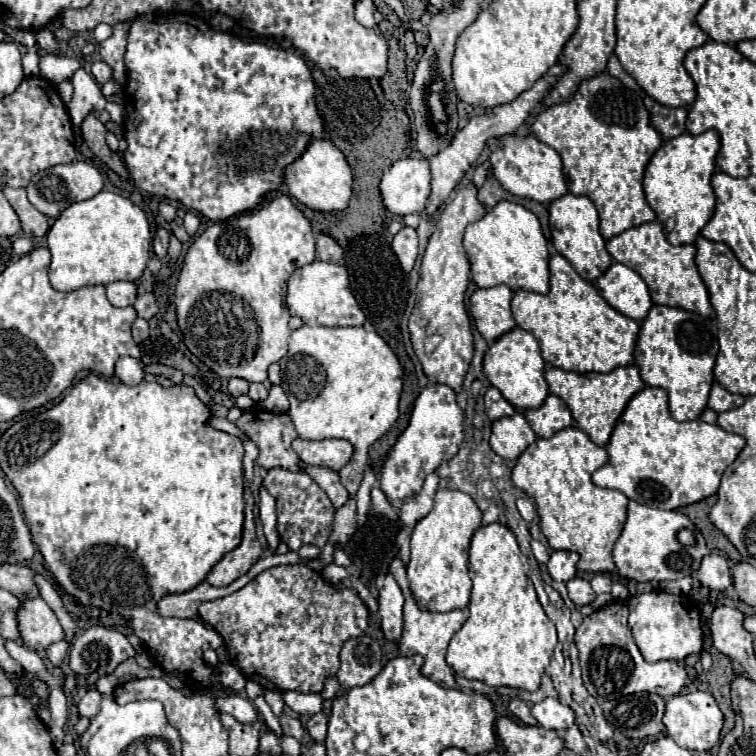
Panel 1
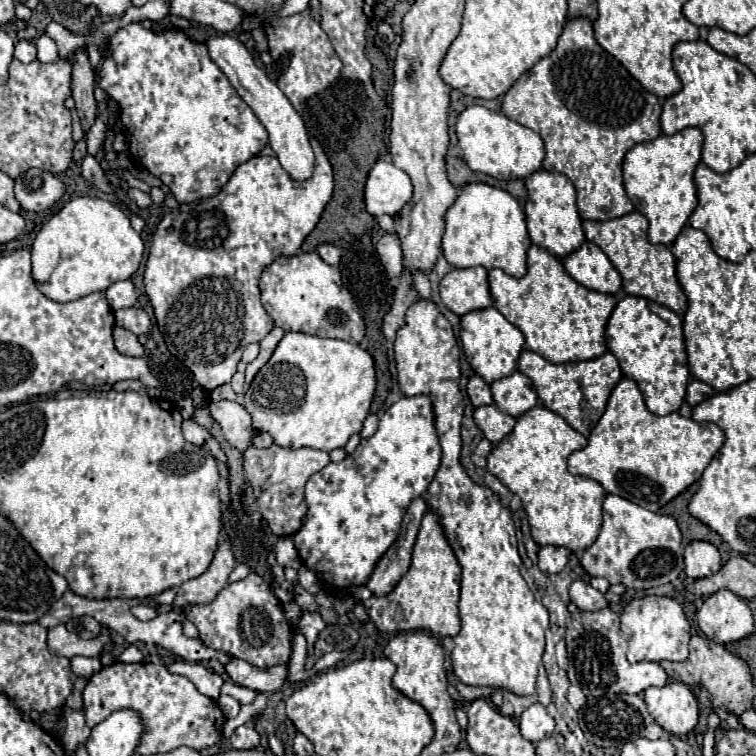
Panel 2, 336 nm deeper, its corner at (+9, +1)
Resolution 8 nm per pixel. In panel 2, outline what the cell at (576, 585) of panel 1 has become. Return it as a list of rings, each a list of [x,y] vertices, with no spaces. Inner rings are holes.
[[[581,579],[573,581],[573,585],[569,587],[569,597],[571,603],[575,603],[581,611],[599,611],[607,607],[607,599],[603,597],[603,593],[599,593]]]

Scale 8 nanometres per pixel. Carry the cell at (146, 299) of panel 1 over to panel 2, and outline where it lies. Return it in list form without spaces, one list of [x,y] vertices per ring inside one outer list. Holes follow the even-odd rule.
[[[129,307],[129,309],[121,309],[115,313],[115,323],[119,327],[125,327],[129,331],[133,331],[135,335],[147,333],[149,331],[149,315],[141,309],[141,307]]]

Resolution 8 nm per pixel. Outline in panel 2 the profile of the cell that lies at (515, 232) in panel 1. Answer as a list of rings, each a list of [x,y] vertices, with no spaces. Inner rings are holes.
[[[469,183],[445,213],[445,235],[441,247],[451,267],[503,269],[507,275],[523,277],[527,273],[527,249],[531,247],[525,213],[517,199],[507,191],[485,183]]]

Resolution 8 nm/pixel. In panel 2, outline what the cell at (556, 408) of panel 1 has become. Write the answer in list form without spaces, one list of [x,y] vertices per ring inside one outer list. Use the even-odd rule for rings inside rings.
[[[515,371],[511,377],[503,377],[495,381],[491,385],[491,391],[495,405],[513,417],[525,415],[539,401],[531,379],[521,371]]]

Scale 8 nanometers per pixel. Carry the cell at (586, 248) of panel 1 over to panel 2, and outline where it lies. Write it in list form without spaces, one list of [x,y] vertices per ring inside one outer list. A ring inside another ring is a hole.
[[[545,169],[533,173],[525,179],[527,185],[527,203],[525,203],[525,215],[527,215],[527,231],[535,245],[545,247],[551,255],[557,255],[559,259],[571,255],[585,243],[585,233],[581,227],[581,217],[577,211],[577,197],[575,187],[565,175],[561,173],[549,173]]]

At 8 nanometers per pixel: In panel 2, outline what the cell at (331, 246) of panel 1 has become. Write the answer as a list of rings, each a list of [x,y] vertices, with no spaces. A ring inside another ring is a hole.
[[[319,245],[317,247],[317,253],[329,265],[337,265],[339,259],[341,259],[341,251],[335,245]]]

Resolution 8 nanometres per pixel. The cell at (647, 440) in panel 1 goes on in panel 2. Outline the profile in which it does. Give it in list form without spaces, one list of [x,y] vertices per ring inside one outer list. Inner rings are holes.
[[[623,377],[613,389],[603,417],[591,431],[587,447],[575,451],[569,457],[569,471],[573,475],[583,475],[599,481],[605,487],[605,491],[611,495],[629,499],[631,503],[637,503],[649,511],[659,511],[671,499],[683,493],[689,485],[701,479],[705,467],[711,463],[711,459],[715,457],[715,453],[721,449],[723,443],[725,443],[725,433],[715,423],[697,423],[679,413],[669,413],[665,417],[653,415],[647,409],[643,401],[643,393],[639,391],[637,383],[629,377]]]

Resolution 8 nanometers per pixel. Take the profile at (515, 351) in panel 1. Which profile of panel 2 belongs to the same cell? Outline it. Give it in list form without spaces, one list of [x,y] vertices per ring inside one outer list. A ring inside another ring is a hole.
[[[489,307],[481,311],[471,311],[461,317],[461,345],[467,363],[475,369],[475,373],[481,375],[487,383],[493,383],[517,371],[517,359],[525,347],[525,337],[495,307]]]

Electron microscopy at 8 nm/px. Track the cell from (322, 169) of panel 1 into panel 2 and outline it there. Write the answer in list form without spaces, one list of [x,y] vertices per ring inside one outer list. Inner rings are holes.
[[[221,35],[221,37],[211,37],[207,41],[209,55],[211,59],[221,67],[221,71],[229,77],[231,85],[237,89],[241,99],[253,109],[253,113],[259,117],[259,121],[265,125],[269,133],[269,145],[275,151],[281,167],[287,171],[287,175],[293,181],[307,181],[313,177],[315,171],[315,153],[311,147],[309,133],[305,129],[305,123],[301,115],[295,111],[295,107],[289,103],[289,99],[283,95],[283,91],[277,87],[277,83],[255,65],[251,53],[245,49],[245,45],[231,37],[231,35]]]

